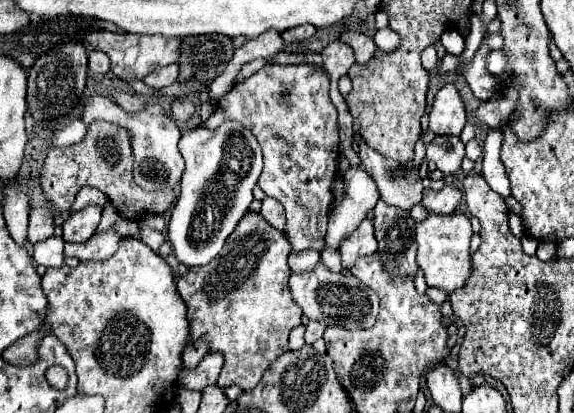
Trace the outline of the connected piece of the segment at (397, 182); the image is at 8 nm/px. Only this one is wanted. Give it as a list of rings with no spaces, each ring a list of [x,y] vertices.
[[[365,140],[359,142],[359,148],[359,158],[377,182],[383,202],[387,202],[389,206],[399,206],[403,210],[409,210],[411,206],[421,202],[423,184],[413,162],[403,166],[401,162],[385,158]]]

